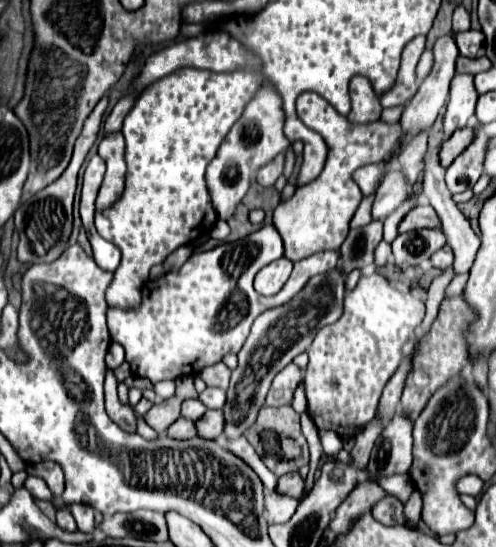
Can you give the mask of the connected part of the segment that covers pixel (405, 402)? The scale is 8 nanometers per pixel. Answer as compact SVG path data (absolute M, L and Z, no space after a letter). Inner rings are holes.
M453 298L453 300L443 300L441 308L439 308L439 316L433 322L429 334L421 340L419 352L415 354L413 360L413 370L407 376L405 382L405 390L401 396L401 414L415 420L419 416L419 412L423 412L423 408L427 406L427 400L435 394L435 390L449 380L451 376L455 376L457 372L461 372L467 364L469 364L469 356L467 356L467 344L463 338L463 328L471 322L473 312L467 306L465 298Z

